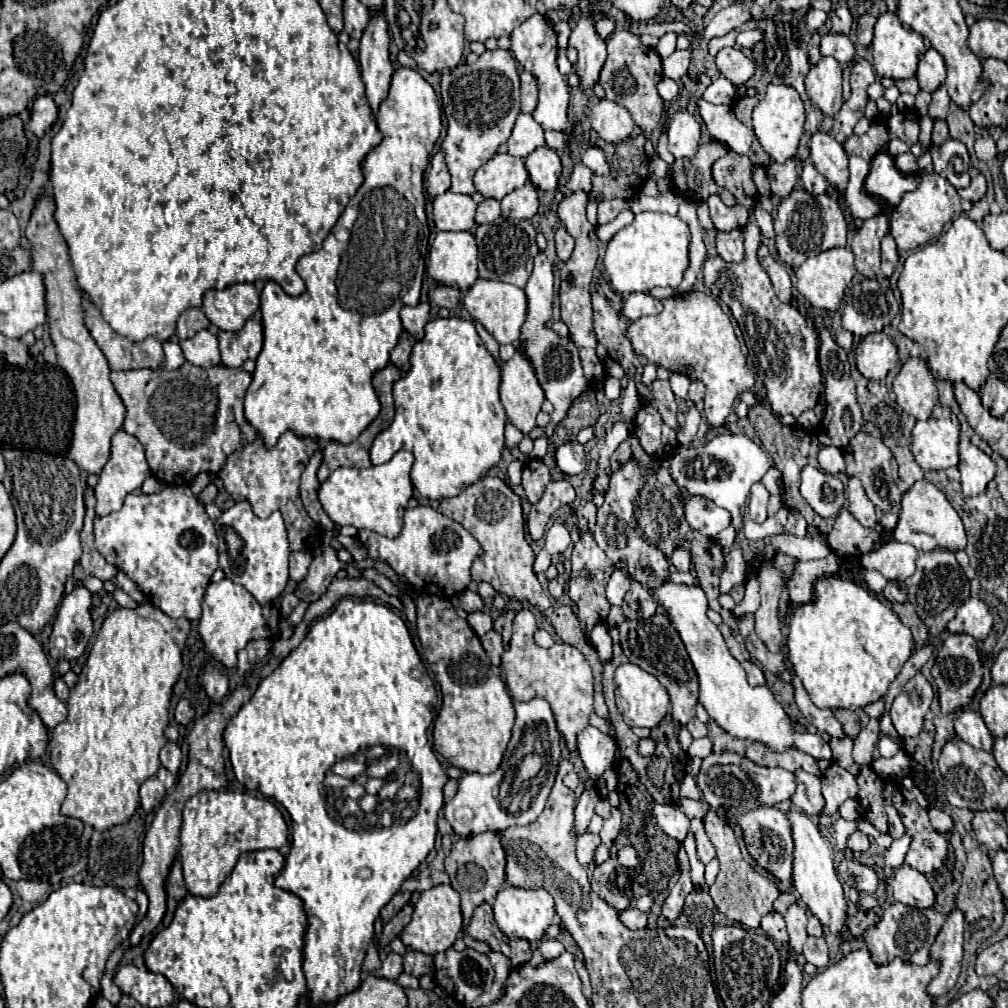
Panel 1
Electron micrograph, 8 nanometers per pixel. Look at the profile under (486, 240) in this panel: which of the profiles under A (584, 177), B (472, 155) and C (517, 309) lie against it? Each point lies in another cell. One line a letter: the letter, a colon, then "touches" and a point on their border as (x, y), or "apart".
A: apart
B: apart
C: touches (502, 281)

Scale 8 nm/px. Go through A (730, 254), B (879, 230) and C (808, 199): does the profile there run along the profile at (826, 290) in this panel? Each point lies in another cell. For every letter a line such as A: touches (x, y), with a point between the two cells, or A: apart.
A: apart
B: touches (853, 256)
C: touches (820, 253)

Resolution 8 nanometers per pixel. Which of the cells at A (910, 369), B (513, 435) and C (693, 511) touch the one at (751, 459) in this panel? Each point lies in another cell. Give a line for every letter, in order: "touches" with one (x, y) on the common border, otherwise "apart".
A: apart
B: apart
C: touches (713, 502)

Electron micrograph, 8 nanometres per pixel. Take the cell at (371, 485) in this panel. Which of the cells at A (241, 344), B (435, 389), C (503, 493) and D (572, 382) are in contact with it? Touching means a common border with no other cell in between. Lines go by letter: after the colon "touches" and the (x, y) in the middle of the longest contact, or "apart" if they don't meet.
A: apart
B: touches (411, 467)
C: apart
D: apart

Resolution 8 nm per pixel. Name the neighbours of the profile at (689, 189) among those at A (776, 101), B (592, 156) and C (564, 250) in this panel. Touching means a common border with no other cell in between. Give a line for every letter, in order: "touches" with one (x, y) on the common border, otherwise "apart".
A: apart
B: apart
C: apart

